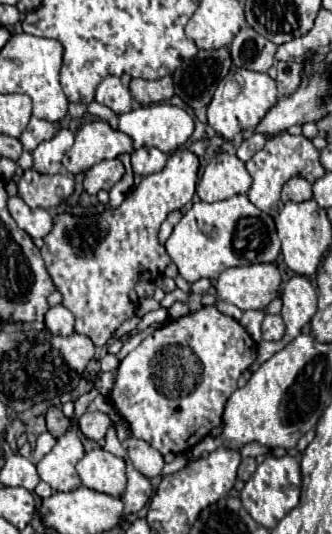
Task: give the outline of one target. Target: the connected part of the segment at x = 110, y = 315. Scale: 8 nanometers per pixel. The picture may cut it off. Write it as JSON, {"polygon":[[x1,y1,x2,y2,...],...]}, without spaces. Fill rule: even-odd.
{"polygon":[[181,148,169,156,169,160,161,172,143,176,141,182,117,206,117,210,105,208,101,214,91,214,91,216,71,216,67,212,53,216,53,228,43,238,41,256,45,260,47,272,51,272,51,280,55,284,55,288,63,296,61,304,75,316,75,332,77,334,91,338,91,342,95,346,105,346,107,340,113,336,113,332,135,314,135,310,137,310,137,294,133,290,135,284,139,280,161,278,167,264,171,262,169,254,159,244,159,238,157,238,159,226,163,224,163,220,167,218,169,212,189,206,189,202,195,194,197,176,199,176,197,156,193,152,189,152,187,148]]}

